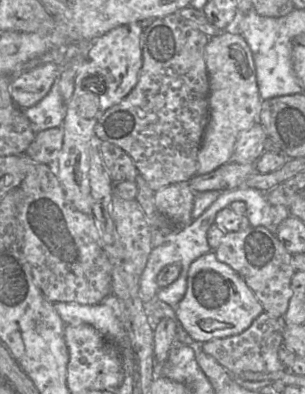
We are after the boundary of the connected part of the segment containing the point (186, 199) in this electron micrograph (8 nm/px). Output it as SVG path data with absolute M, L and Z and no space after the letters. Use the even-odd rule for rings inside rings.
M189 181L174 183L156 191L154 203L175 228L183 229L193 221L194 194Z

